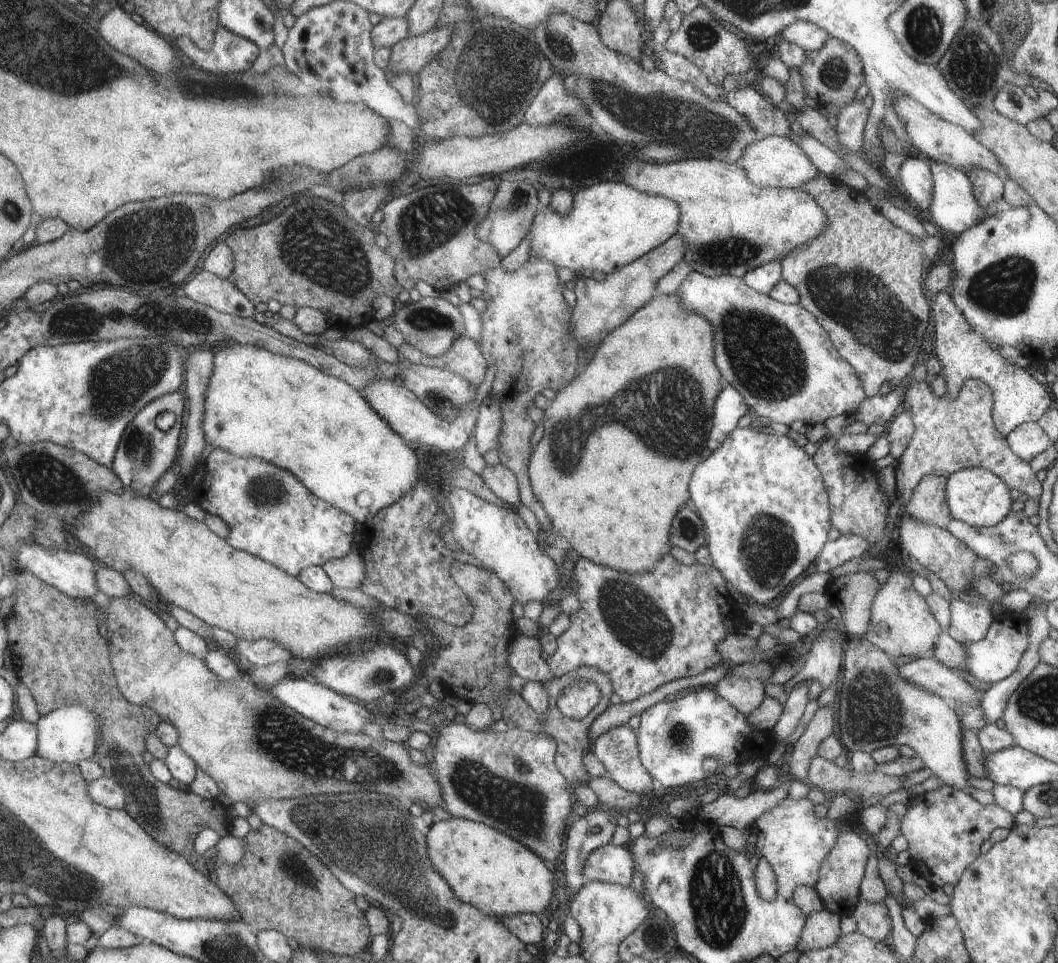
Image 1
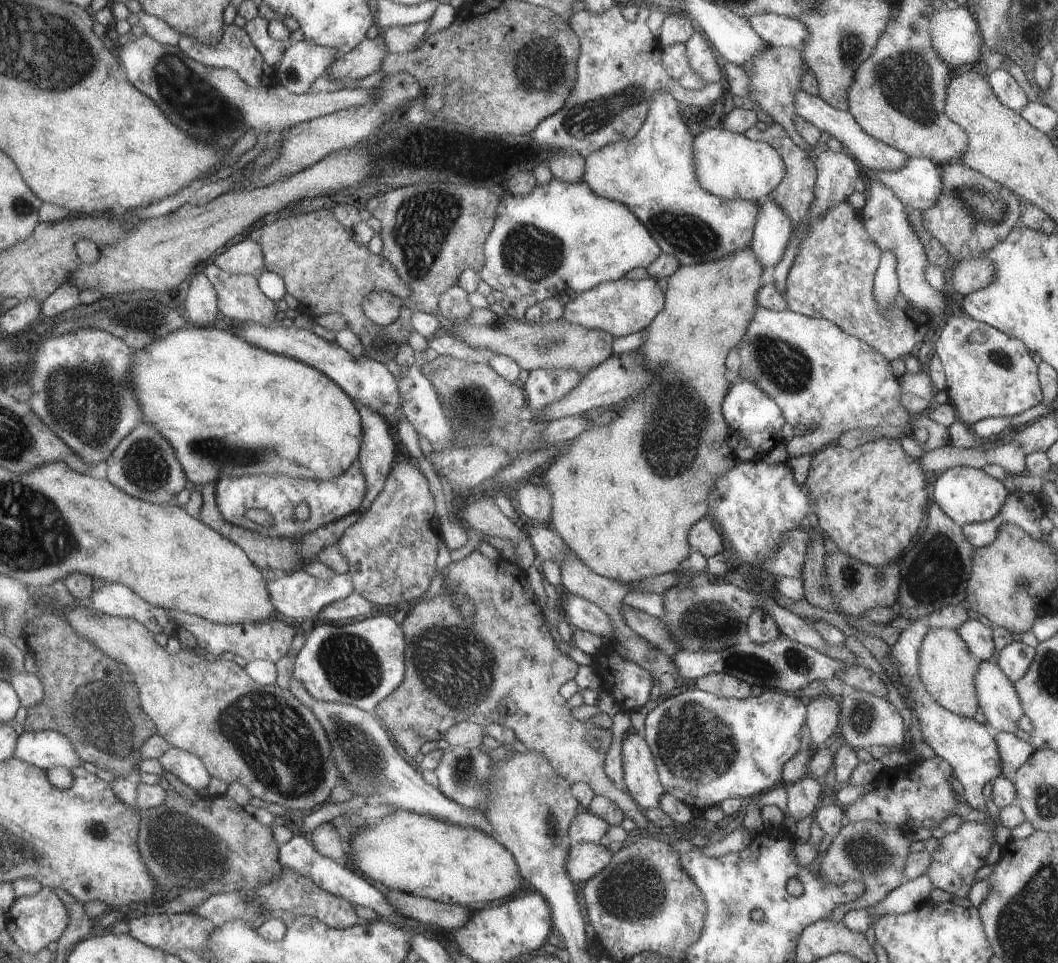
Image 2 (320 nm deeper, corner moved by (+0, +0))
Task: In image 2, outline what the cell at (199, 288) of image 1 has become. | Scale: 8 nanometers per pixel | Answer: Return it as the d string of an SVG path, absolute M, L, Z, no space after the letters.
M210 262L203 270L208 275L210 282L214 285L217 294L217 307L226 318L234 322L258 323L265 327L277 325L276 304L272 299L266 297L258 287L257 277L252 275L232 274L218 268L216 263Z

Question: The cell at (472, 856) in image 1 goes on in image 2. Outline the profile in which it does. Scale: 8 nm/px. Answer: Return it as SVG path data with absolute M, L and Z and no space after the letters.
M394 810L379 821L367 824L352 833L344 850L349 858L350 868L360 872L366 878L372 878L383 887L390 890L385 894L390 906L406 920L416 925L439 926L440 931L448 930L453 933L459 929L470 917L474 910L469 906L480 902L502 902L518 893L522 878L518 874L517 864L514 864L513 853L509 851L492 835L480 829L469 829L460 825L419 815L413 812Z

